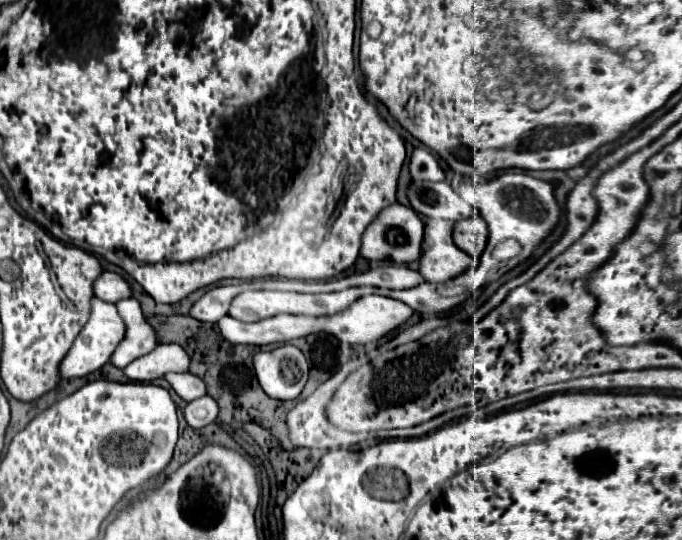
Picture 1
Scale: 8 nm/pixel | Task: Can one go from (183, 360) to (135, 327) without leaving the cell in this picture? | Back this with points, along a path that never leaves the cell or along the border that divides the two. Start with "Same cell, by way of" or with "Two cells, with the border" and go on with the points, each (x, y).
Two cells, with the border (123, 369), (128, 364), (134, 362), (134, 360), (155, 350), (159, 343)

